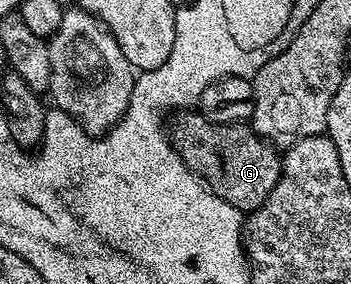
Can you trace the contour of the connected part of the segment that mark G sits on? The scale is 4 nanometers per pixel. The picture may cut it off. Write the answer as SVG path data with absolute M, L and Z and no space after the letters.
M182 112L174 123L169 123L168 137L174 143L174 150L184 160L186 168L206 183L206 187L220 200L228 200L238 212L249 212L260 208L276 186L282 175L282 160L277 150L249 125L241 122L210 122L200 112Z

